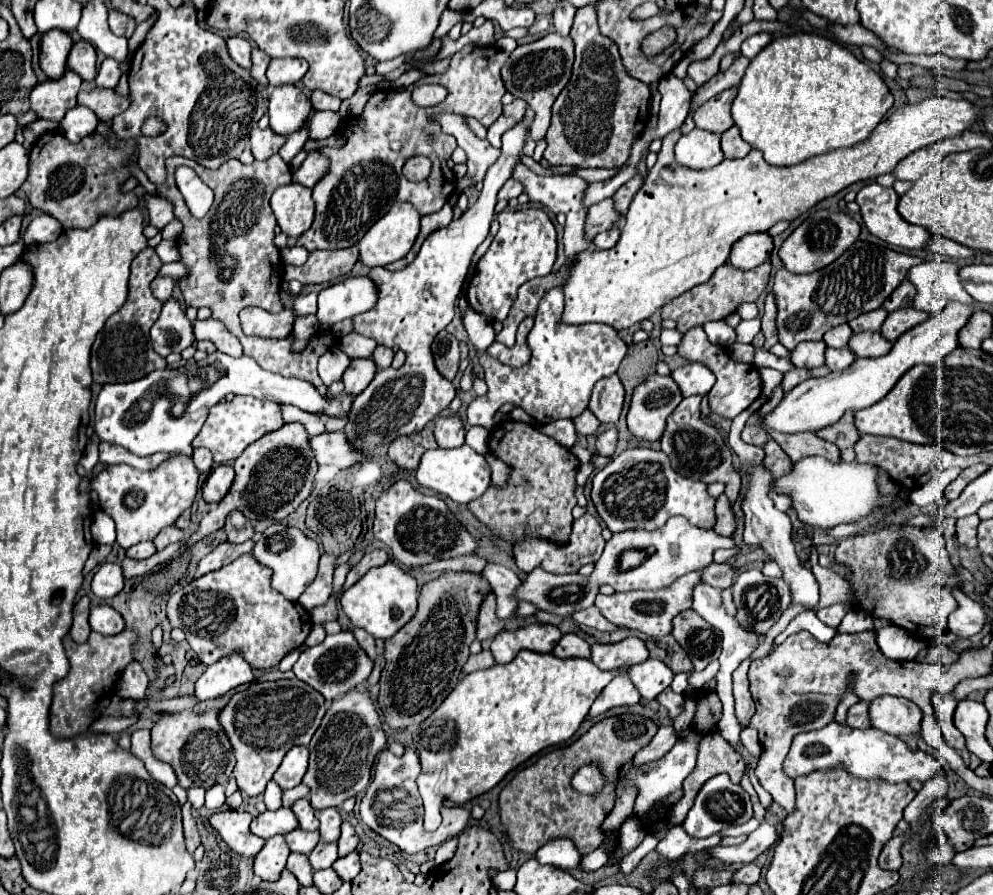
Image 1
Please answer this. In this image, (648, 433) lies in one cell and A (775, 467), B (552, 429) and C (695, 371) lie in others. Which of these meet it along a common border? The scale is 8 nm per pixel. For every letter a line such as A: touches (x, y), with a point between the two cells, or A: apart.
A: apart
B: apart
C: touches (677, 385)

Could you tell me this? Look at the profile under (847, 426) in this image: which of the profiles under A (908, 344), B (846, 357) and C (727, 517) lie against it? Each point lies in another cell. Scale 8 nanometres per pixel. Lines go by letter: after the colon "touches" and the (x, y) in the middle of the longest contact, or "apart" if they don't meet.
A: touches (837, 420)
B: apart
C: apart

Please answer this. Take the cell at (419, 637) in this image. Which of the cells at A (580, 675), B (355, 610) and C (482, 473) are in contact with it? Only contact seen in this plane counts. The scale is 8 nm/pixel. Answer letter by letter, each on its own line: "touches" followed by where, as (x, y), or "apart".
A: touches (439, 704)
B: touches (410, 619)
C: apart

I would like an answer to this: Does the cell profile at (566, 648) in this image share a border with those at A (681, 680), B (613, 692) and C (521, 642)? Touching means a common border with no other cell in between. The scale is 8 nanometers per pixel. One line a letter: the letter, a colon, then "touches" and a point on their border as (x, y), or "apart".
A: apart
B: apart
C: touches (557, 643)

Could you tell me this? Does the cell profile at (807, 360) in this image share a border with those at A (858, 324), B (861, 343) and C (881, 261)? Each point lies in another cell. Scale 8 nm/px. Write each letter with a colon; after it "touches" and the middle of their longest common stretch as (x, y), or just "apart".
A: apart
B: apart
C: touches (806, 340)

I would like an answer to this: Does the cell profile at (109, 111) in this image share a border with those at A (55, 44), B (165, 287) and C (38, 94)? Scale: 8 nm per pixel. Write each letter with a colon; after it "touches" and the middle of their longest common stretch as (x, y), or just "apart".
A: apart
B: apart
C: touches (77, 96)

